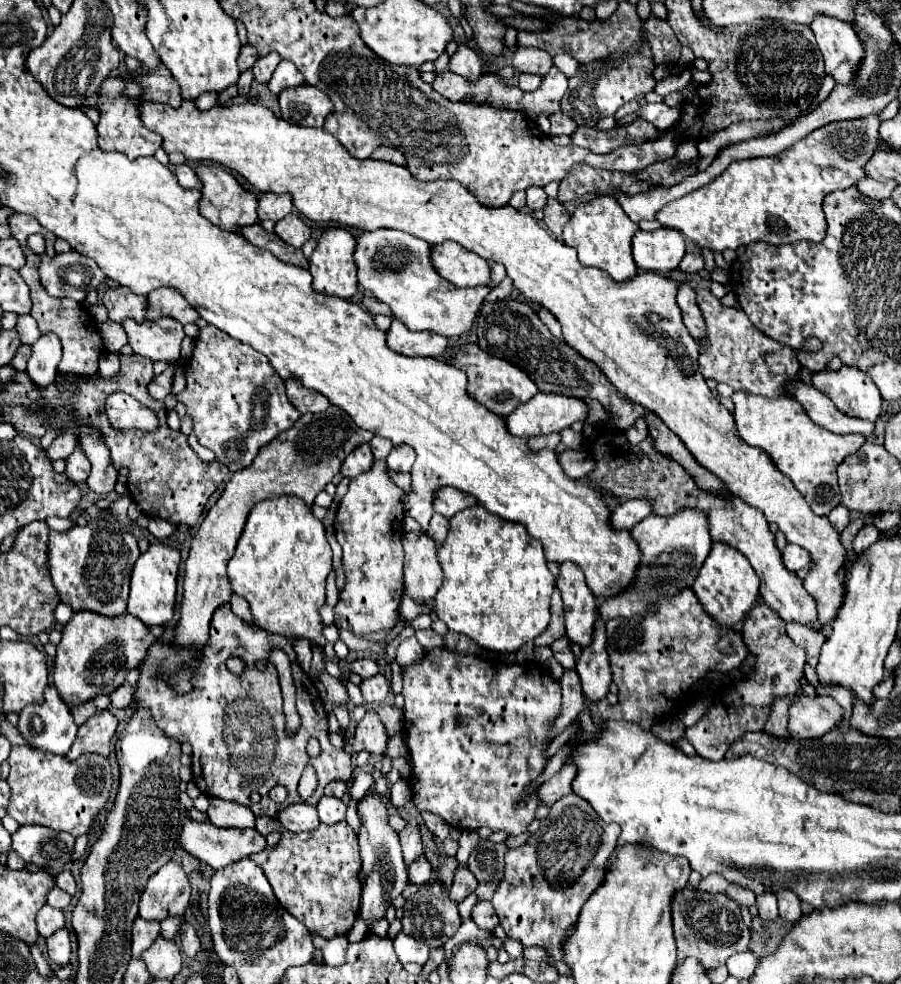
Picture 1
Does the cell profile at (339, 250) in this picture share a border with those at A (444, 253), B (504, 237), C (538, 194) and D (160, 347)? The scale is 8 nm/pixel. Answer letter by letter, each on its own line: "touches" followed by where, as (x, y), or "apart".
A: apart
B: touches (336, 225)
C: apart
D: apart

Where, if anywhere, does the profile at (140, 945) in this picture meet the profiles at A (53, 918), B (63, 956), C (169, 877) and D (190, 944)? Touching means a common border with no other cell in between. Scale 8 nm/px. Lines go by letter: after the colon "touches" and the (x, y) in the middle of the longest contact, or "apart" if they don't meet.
A: apart
B: apart
C: touches (149, 920)
D: apart

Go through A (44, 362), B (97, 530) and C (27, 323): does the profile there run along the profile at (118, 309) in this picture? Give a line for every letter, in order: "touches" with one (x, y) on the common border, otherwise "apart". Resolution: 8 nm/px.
A: apart
B: apart
C: apart

